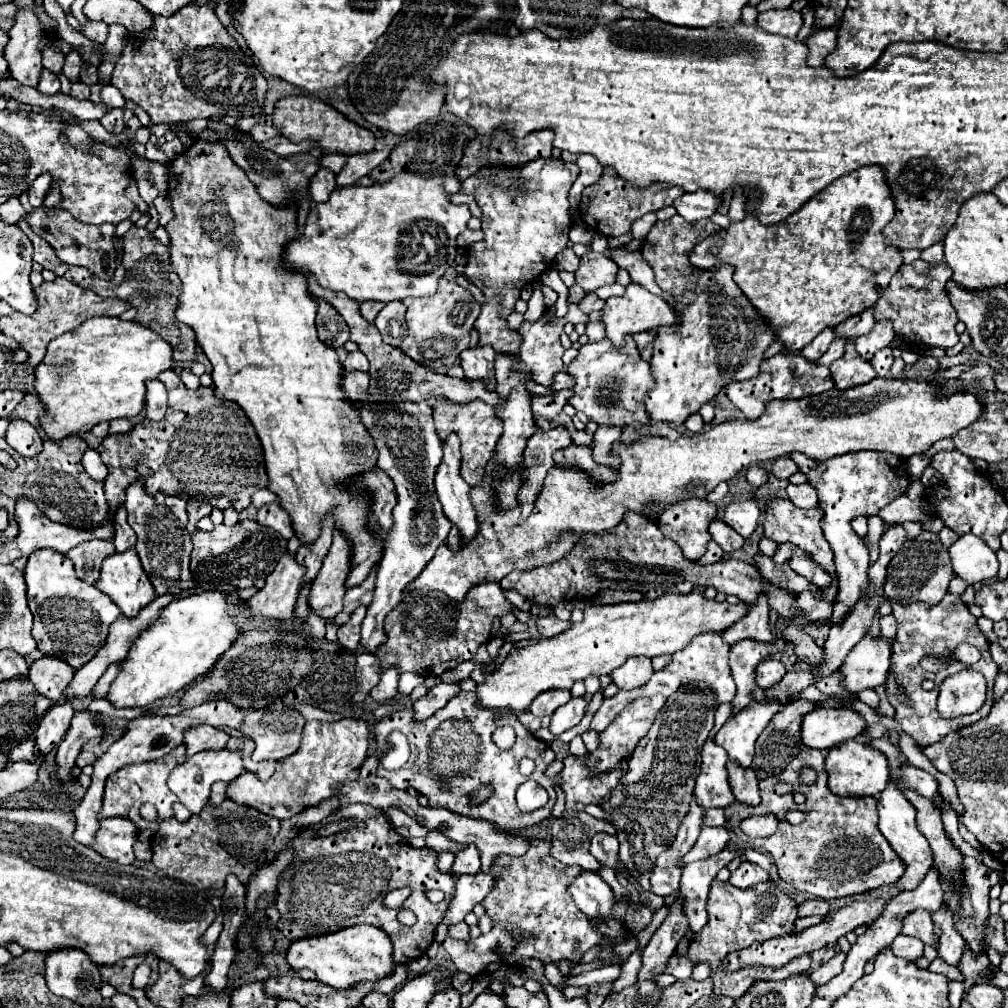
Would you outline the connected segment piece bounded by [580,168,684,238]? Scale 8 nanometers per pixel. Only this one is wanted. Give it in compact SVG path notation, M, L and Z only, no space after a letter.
M604 168L604 174L600 176L600 180L592 186L588 186L582 192L582 202L580 202L580 212L582 212L582 220L586 222L588 228L592 228L598 234L604 236L622 236L630 230L630 224L648 214L648 212L656 212L664 206L670 206L676 198L680 198L684 194L682 188L632 188L630 184L624 184L624 180L620 180L620 176L616 176L614 168Z

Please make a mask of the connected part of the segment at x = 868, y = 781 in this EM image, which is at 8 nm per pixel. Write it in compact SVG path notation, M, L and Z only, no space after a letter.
M846 740L830 748L826 756L826 772L828 772L828 788L836 796L876 796L880 794L890 780L890 768L886 756L872 748L870 744L858 740Z

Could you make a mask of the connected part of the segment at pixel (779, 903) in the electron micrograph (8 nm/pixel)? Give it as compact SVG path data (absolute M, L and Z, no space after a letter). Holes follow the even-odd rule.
M714 880L710 894L708 894L706 910L708 910L708 924L700 932L694 932L694 938L692 938L692 944L690 944L686 956L694 966L700 962L710 966L710 978L712 978L716 994L740 998L746 994L746 990L756 980L784 980L788 976L804 974L810 970L810 962L812 962L810 954L798 956L796 960L790 960L782 968L750 966L750 968L740 968L736 972L726 972L726 968L724 968L724 958L730 952L738 952L742 948L748 948L754 942L764 942L774 936L784 936L784 934L794 932L794 922L798 918L798 906L774 882L764 884L764 890L762 890L762 886L740 890L740 888L732 888L732 884L728 884L728 882L720 884L718 880ZM762 894L764 894L764 900L760 900Z

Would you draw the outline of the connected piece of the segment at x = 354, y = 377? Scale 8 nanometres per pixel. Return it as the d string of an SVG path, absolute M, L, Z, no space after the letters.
M346 372L342 376L342 386L344 386L344 394L350 400L356 400L360 404L368 402L364 398L364 394L368 390L368 374L366 372Z

